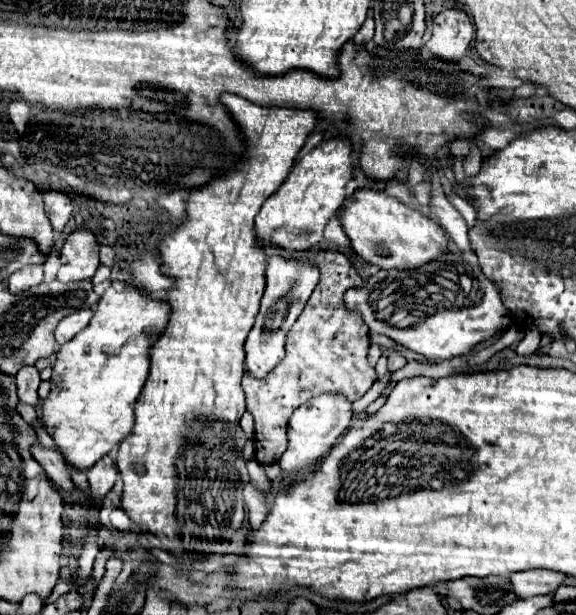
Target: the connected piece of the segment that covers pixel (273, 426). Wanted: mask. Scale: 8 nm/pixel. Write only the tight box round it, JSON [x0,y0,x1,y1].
[243,250,377,464]

